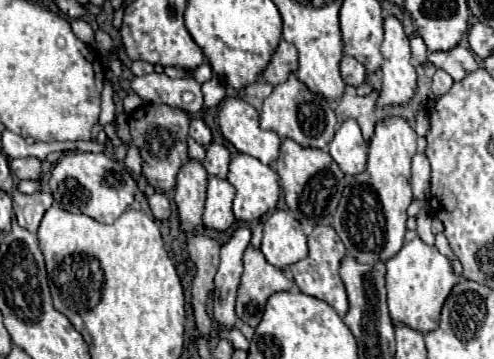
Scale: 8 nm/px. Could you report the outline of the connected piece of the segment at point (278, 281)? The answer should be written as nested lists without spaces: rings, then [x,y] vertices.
[[[247,247],[243,263],[245,271],[241,275],[235,311],[241,321],[251,327],[257,327],[265,311],[267,299],[273,293],[289,291],[291,281],[281,273],[279,267],[267,263],[265,255],[255,247]]]

